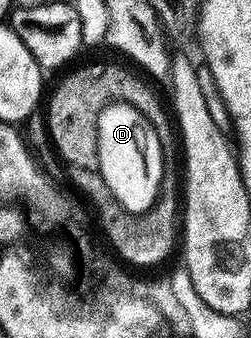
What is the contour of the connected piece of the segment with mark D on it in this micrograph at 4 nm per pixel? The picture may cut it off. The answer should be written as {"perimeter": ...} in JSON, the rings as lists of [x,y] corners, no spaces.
{"perimeter":[[[114,102],[99,114],[97,123],[97,167],[96,171],[107,182],[111,194],[129,212],[145,212],[157,200],[160,184],[165,174],[165,158],[160,140],[151,122],[131,104]]]}

